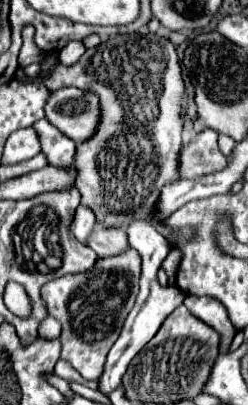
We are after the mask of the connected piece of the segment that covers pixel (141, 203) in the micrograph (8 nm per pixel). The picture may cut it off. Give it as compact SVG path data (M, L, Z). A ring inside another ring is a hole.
M151 32L147 36L117 34L117 38L87 50L73 66L63 66L58 60L58 53L48 52L45 56L57 60L57 68L44 80L48 90L55 92L65 86L77 86L81 90L91 90L101 98L99 130L91 140L83 142L75 154L75 186L81 192L81 204L91 208L97 222L105 228L123 228L137 218L149 218L149 210L153 210L153 202L157 202L161 186L181 178L177 174L177 158L181 150L181 106L185 86L175 46L167 36Z

